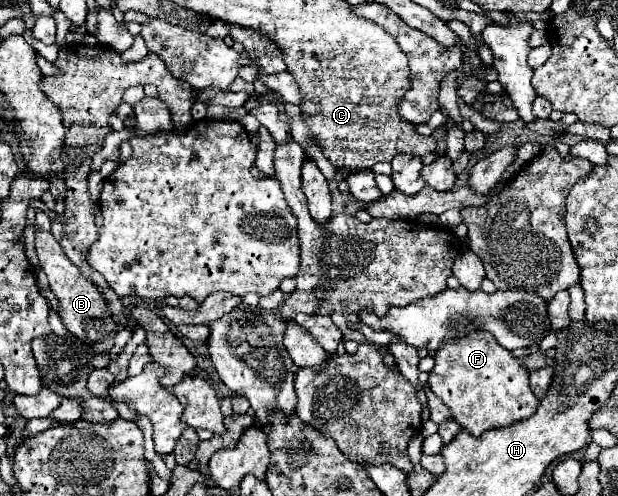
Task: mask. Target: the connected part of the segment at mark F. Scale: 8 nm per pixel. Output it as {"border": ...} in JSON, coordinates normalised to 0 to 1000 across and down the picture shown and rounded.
{"border":[[[762,671],[739,688],[717,692],[704,712],[694,780],[727,821],[733,845],[765,881],[853,845],[872,821],[872,804],[856,784],[856,752],[827,708],[814,704],[801,679],[794,679],[794,671]]]}

